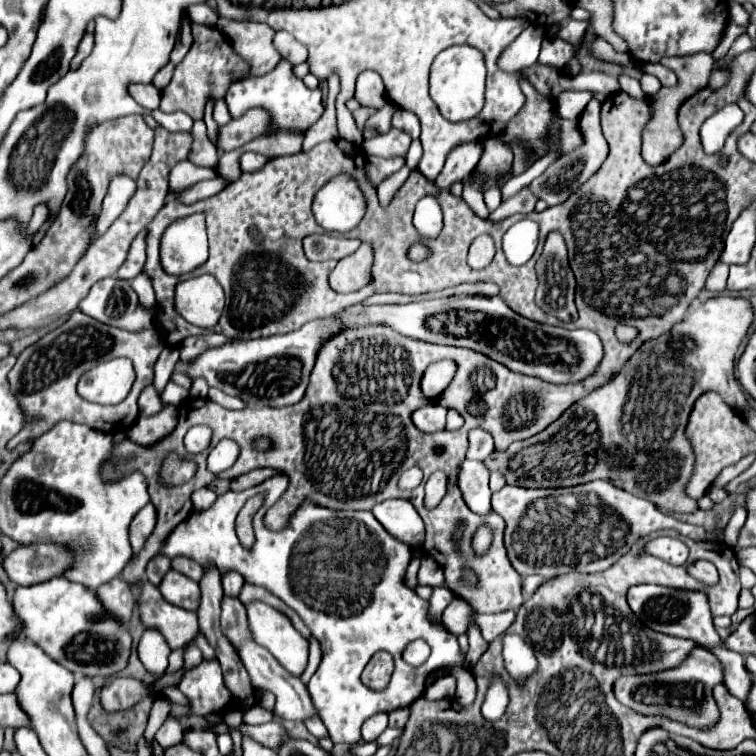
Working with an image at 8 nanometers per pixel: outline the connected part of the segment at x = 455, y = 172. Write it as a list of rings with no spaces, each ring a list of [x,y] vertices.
[[[468,142],[468,144],[460,144],[452,150],[452,154],[448,154],[444,170],[440,172],[440,176],[434,180],[436,188],[440,190],[450,190],[450,186],[454,182],[462,182],[478,164],[482,154],[482,144],[480,142]]]

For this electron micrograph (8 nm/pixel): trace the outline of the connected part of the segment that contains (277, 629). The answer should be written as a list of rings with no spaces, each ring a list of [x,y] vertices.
[[[252,602],[246,610],[254,640],[266,646],[290,674],[300,676],[308,662],[308,640],[302,638],[282,612],[268,604]]]

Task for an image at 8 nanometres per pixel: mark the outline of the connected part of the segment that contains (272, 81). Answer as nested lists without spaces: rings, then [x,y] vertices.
[[[280,60],[276,64],[276,68],[264,76],[248,76],[240,82],[234,82],[226,94],[226,102],[230,108],[232,118],[240,118],[240,114],[244,114],[250,108],[256,106],[264,106],[270,114],[272,114],[272,128],[274,130],[308,130],[324,112],[322,106],[322,94],[320,90],[310,90],[300,78],[294,76],[292,72],[292,64],[288,60]]]

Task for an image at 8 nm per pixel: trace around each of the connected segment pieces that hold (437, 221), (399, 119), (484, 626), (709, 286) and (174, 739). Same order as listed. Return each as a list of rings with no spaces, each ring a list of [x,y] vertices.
[[[436,196],[426,197],[416,204],[414,226],[422,238],[436,238],[442,230],[442,210]]]
[[[404,110],[402,112],[394,112],[392,126],[398,128],[398,130],[408,132],[412,138],[420,136],[420,122],[418,122],[418,118],[412,112],[404,112]]]
[[[508,610],[500,614],[476,614],[474,620],[480,628],[482,638],[486,642],[492,642],[496,636],[502,636],[510,628],[510,624],[514,622],[514,612]]]
[[[718,262],[718,266],[714,266],[714,270],[708,276],[706,282],[706,290],[714,290],[714,292],[722,292],[726,288],[726,280],[728,280],[728,264]]]
[[[170,716],[162,724],[162,728],[156,732],[156,740],[162,748],[170,748],[170,746],[176,746],[182,742],[182,732],[184,732],[184,728],[182,728],[180,720],[176,716]]]

